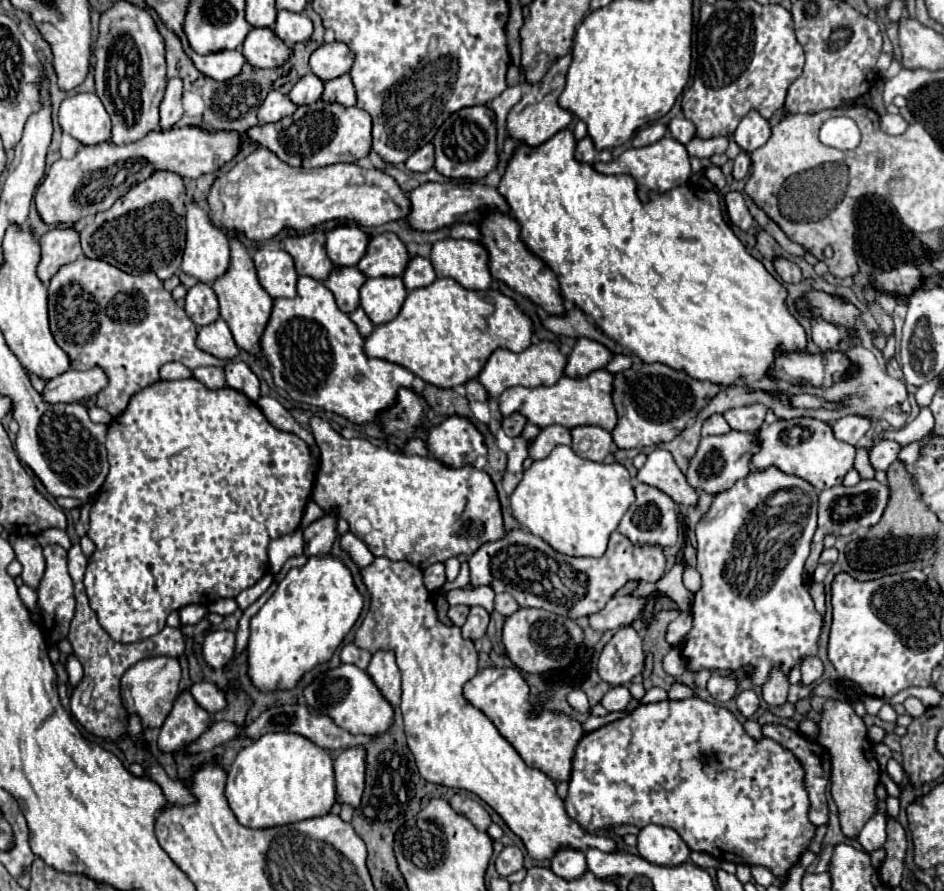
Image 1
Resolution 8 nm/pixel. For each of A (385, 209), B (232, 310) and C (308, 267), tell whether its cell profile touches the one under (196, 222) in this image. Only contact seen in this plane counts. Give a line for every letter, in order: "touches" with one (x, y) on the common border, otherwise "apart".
A: touches (213, 222)
B: touches (228, 261)
C: apart

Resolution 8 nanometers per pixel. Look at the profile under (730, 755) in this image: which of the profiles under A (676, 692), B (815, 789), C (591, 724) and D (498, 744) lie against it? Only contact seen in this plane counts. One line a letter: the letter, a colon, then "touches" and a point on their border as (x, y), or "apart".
A: touches (681, 699)
B: touches (803, 774)
C: touches (601, 726)
D: touches (575, 820)

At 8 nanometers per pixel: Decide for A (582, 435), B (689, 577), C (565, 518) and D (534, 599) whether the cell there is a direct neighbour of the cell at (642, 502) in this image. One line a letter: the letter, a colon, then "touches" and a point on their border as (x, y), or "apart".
A: apart
B: apart
C: touches (630, 505)
D: touches (635, 544)

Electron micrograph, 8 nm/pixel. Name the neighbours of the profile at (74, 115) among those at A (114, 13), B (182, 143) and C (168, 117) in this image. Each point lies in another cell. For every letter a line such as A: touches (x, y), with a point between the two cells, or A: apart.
A: touches (106, 112)
B: touches (97, 144)
C: apart

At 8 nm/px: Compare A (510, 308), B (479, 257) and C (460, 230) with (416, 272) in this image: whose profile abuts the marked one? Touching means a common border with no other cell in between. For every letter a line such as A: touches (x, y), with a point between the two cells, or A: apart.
A: touches (423, 286)
B: touches (433, 267)
C: apart

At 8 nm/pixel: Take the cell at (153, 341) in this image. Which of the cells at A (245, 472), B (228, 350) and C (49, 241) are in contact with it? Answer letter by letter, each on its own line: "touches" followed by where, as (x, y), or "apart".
A: touches (133, 394)
B: touches (204, 350)
C: touches (61, 266)

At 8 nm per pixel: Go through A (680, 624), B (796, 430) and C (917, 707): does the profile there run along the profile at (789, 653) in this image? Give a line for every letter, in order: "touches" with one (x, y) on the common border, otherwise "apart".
A: touches (690, 627)
B: touches (788, 474)
C: apart

